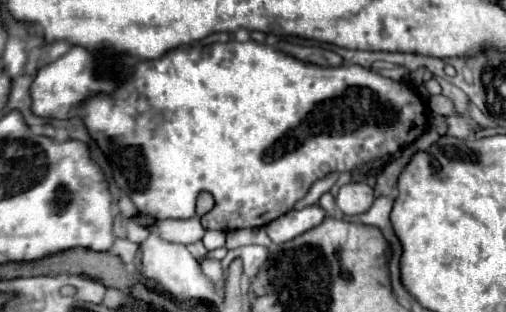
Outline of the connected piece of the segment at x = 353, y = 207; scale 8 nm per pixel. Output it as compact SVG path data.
M348 183L342 185L336 195L336 207L344 215L358 215L370 207L374 201L374 191L366 183Z

